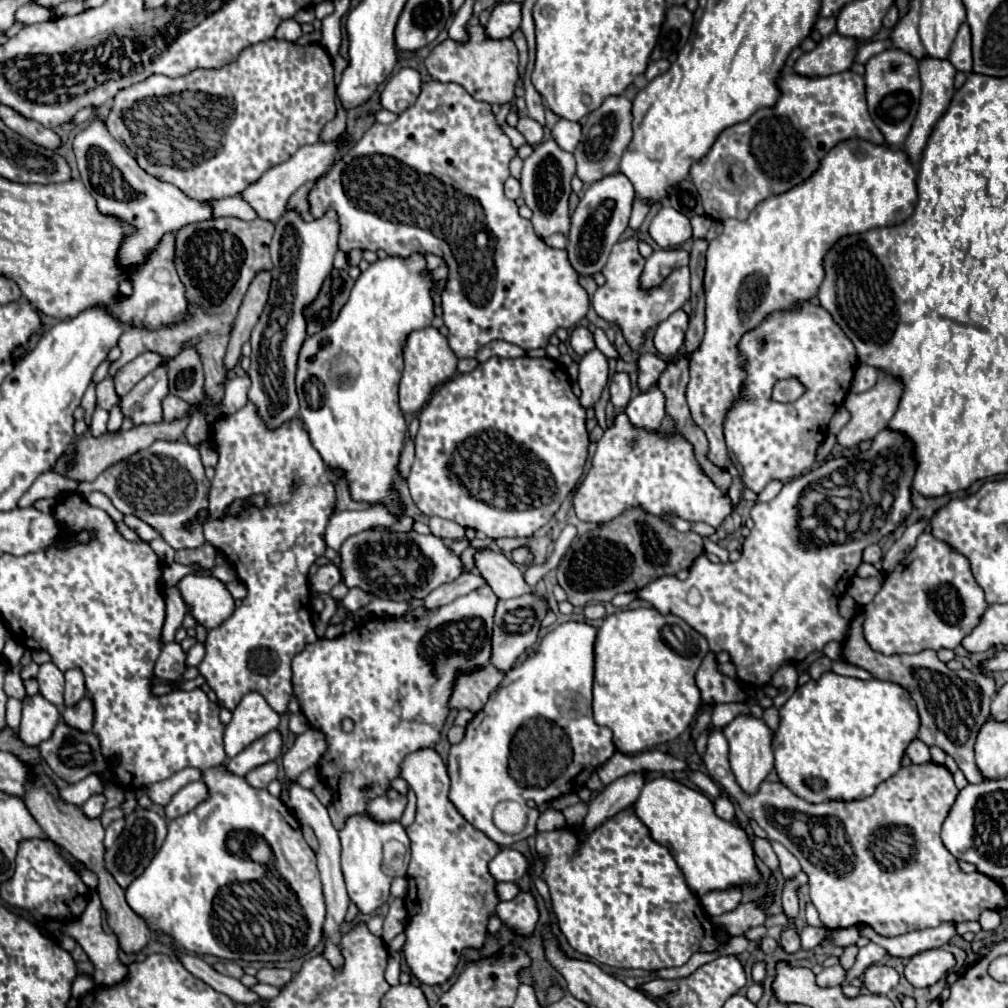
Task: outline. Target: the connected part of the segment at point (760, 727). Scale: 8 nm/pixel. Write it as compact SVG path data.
M740 714L730 724L724 726L724 736L730 744L730 766L736 774L738 784L744 792L754 794L766 774L774 768L774 754L772 754L772 730L766 726L762 718L752 714Z

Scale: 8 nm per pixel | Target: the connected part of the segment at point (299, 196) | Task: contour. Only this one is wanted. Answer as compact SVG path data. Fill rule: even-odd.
M312 180L312 182L300 186L300 188L292 194L292 198L288 200L288 208L296 208L296 210L302 214L302 218L308 218L308 216L310 216L310 212L308 212L308 208L310 208L310 204L308 204L308 192L314 188L314 184L316 184L316 180Z

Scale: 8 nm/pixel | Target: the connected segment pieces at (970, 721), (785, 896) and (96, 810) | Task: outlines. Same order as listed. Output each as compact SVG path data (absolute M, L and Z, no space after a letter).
M860 608L854 618L850 620L848 636L842 644L842 658L854 666L860 666L868 670L878 680L896 682L902 688L906 688L916 702L918 714L920 714L920 730L918 738L924 740L928 746L940 746L944 752L948 752L956 762L958 768L964 772L966 780L972 784L978 784L984 780L980 776L980 770L974 762L974 740L978 736L980 726L988 720L990 714L990 702L996 694L996 684L990 676L984 676L980 672L972 670L950 670L944 662L938 660L934 650L924 650L916 654L900 654L900 656L884 656L872 648L868 648L868 642L864 640L862 632L864 622L864 610Z
M798 872L796 876L792 876L790 880L784 880L784 888L782 888L782 906L784 912L794 918L794 914L798 914L798 888L804 886L808 882L808 876L804 872Z
M94 794L94 796L90 796L86 800L86 804L82 806L82 810L84 810L84 814L88 818L98 818L102 814L102 810L104 810L104 802L106 802L104 794Z

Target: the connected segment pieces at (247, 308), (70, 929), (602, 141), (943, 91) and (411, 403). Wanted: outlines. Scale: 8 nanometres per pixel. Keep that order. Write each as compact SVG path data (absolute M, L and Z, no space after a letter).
M268 270L258 272L254 276L242 304L240 304L238 318L236 318L234 330L230 334L230 344L228 344L226 358L224 358L224 364L226 364L228 370L236 366L236 362L240 358L242 344L250 340L250 332L252 332L254 324L258 322L260 312L264 310L264 304L268 300L268 290L270 290L270 272Z
M84 870L82 872L82 880L86 882L86 886L95 892L94 898L89 898L88 904L84 910L84 914L76 920L72 920L70 924L62 924L60 930L54 930L50 932L52 936L60 936L60 934L66 934L70 938L74 938L82 948L84 952L88 954L90 962L94 964L94 974L92 974L92 980L94 980L94 986L96 988L110 988L112 984L120 984L120 980L124 980L124 976L128 976L128 966L120 962L118 958L118 938L114 934L106 934L100 926L100 921L97 921L97 917L101 917L102 904L99 895L96 891L98 880L96 874L92 870Z
M624 94L608 96L604 104L592 110L582 124L582 140L574 150L576 174L582 182L596 182L608 174L618 172L622 152L632 140L632 100Z
M924 56L924 60L920 62L920 78L922 78L922 102L920 102L920 110L918 110L918 116L912 124L912 132L908 134L906 142L904 142L904 150L908 152L910 160L920 160L920 154L924 150L924 144L936 124L936 120L946 112L952 96L954 96L954 74L956 74L956 68L952 68L950 60L944 58L944 60L936 60L932 56Z
M424 328L416 330L408 336L408 344L404 348L404 372L400 380L400 410L402 414L418 414L424 404L430 400L432 390L450 380L456 372L458 358L454 356L452 348L448 346L448 340L436 330L436 328Z

